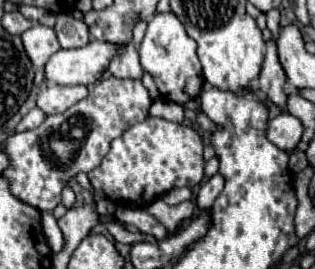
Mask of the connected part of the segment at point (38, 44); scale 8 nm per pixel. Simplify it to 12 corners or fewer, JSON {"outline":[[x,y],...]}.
{"outline":[[35,25],[23,35],[25,53],[41,69],[57,53],[55,31]]}

